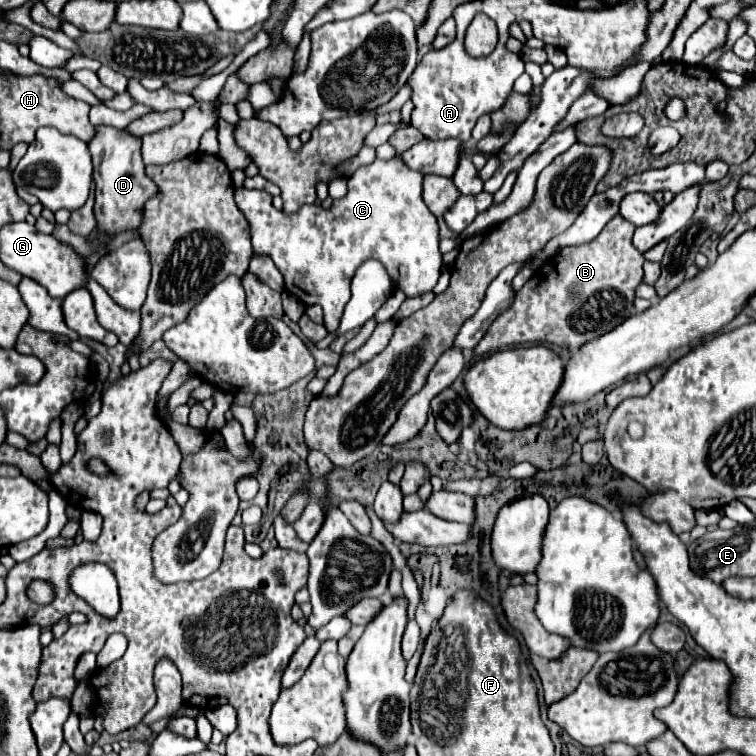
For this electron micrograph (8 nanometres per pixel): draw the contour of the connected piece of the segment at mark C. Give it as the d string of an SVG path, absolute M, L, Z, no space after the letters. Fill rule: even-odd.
M394 156L390 160L376 158L370 166L358 168L348 178L348 194L340 200L334 200L330 210L312 212L312 206L302 206L298 214L286 216L272 206L270 194L246 188L238 188L234 200L244 212L246 220L250 222L254 254L270 254L278 270L284 274L286 290L306 306L314 302L320 304L324 310L324 326L328 332L334 332L338 328L342 310L350 300L350 280L358 266L368 258L374 258L388 266L392 288L404 292L408 298L430 292L436 286L442 270L442 254L438 248L440 236L436 216L428 210L428 206L422 200L422 176L424 174L414 172L406 164L402 164L400 156Z

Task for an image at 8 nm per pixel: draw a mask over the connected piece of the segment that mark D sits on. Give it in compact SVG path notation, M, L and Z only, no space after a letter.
M110 126L96 128L94 140L90 140L88 150L94 164L94 182L96 182L96 204L94 216L98 230L106 236L122 236L126 232L136 234L144 220L146 202L158 196L158 186L146 176L144 162L140 156L140 138L116 130Z

